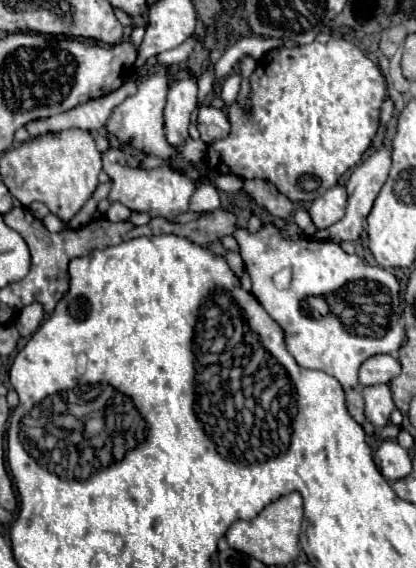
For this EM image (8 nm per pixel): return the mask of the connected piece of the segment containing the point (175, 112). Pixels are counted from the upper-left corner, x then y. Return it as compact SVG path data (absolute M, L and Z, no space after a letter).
M179 70L175 84L169 88L165 106L165 134L167 142L175 148L183 146L189 138L189 118L197 108L197 82L187 70Z

